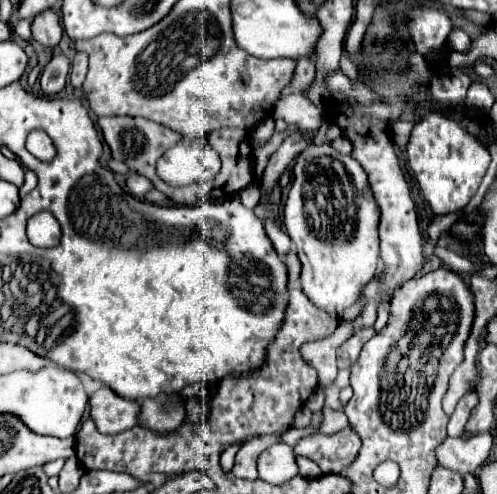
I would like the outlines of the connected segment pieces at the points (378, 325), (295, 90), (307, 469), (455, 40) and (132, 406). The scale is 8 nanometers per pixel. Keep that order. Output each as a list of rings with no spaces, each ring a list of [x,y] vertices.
[[[388,301],[381,302],[378,306],[377,318],[374,324],[374,330],[376,330],[376,332],[380,332],[380,330],[382,330],[382,328],[384,328],[384,326],[387,324],[390,312],[389,306],[390,304]]]
[[[300,58],[298,60],[298,70],[294,70],[294,82],[290,82],[290,86],[284,90],[284,94],[300,94],[304,90],[304,86],[308,86],[314,80],[316,68],[308,58]]]
[[[298,456],[298,466],[300,466],[300,476],[306,476],[306,478],[318,478],[318,476],[322,476],[322,470],[310,458]]]
[[[460,30],[460,32],[456,32],[456,34],[450,34],[448,44],[450,44],[454,50],[458,50],[458,52],[466,52],[468,46],[470,46],[470,36],[468,36],[464,30]]]
[[[102,386],[90,398],[90,418],[94,418],[102,434],[118,434],[138,424],[140,402],[126,400],[114,394],[112,388]]]

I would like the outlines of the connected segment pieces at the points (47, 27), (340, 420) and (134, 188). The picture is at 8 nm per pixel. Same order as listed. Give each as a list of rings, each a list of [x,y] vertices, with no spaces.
[[[44,10],[32,20],[32,38],[38,40],[42,46],[56,46],[62,38],[62,22],[58,12],[54,10]]]
[[[324,408],[324,422],[320,426],[320,432],[324,432],[324,434],[336,434],[336,432],[344,430],[346,426],[348,426],[348,418],[346,418],[346,414],[342,410],[334,412],[330,408]]]
[[[134,172],[130,174],[130,178],[126,182],[128,182],[128,192],[134,194],[136,198],[144,198],[150,190],[154,190],[154,184],[150,180],[146,180],[144,176],[134,174]]]

